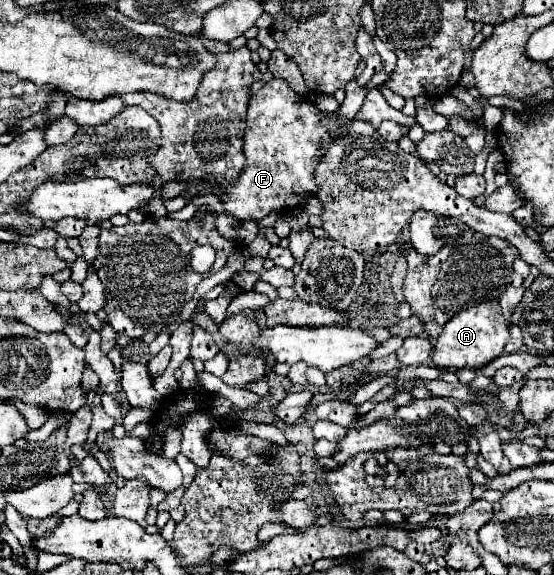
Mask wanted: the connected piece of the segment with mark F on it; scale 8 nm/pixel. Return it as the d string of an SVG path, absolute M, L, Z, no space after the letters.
M274 78L266 82L248 102L248 118L244 130L244 154L246 164L232 190L224 192L224 208L228 216L238 220L262 220L272 210L288 210L302 206L316 194L316 182L312 176L316 160L320 160L318 146L324 148L338 136L338 126L346 124L346 118L326 116L314 104L298 96L288 82Z

